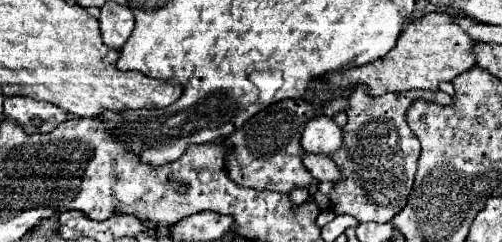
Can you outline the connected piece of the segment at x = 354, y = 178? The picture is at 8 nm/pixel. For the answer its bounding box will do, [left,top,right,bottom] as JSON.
[330,86,452,222]

